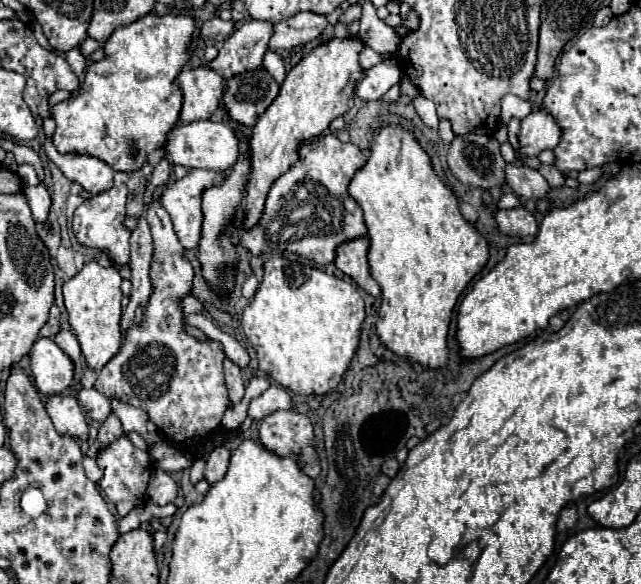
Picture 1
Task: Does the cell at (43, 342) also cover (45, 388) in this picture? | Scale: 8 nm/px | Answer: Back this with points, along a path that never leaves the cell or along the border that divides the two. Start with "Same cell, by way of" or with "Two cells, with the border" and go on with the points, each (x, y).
Same cell, by way of (42, 365)

